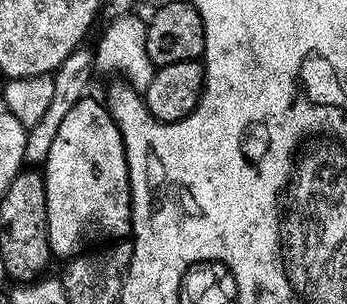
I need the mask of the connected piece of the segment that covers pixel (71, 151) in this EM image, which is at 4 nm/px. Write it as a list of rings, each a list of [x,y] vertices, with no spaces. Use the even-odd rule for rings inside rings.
[[[84,98],[65,114],[65,119],[61,121],[61,126],[57,130],[57,138],[53,138],[53,146],[49,150],[49,158],[45,165],[45,175],[47,178],[47,229],[49,230],[49,246],[52,257],[70,258],[78,256],[84,250],[92,246],[103,246],[108,242],[122,240],[131,236],[131,178],[127,174],[127,151],[123,149],[123,136],[119,133],[119,125],[115,123],[106,103],[99,104],[92,98]]]

